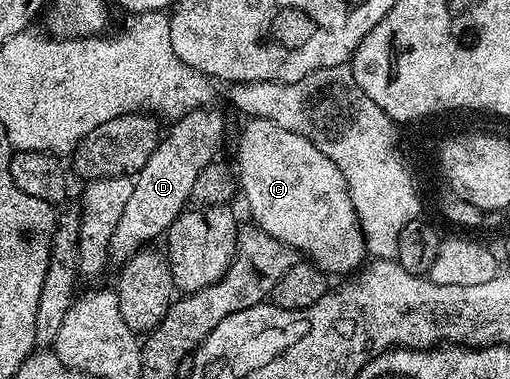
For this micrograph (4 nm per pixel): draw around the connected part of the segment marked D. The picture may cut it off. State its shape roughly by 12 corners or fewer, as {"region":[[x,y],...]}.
{"region":[[192,110],[133,178],[109,240],[123,264],[190,205],[225,118]]}

